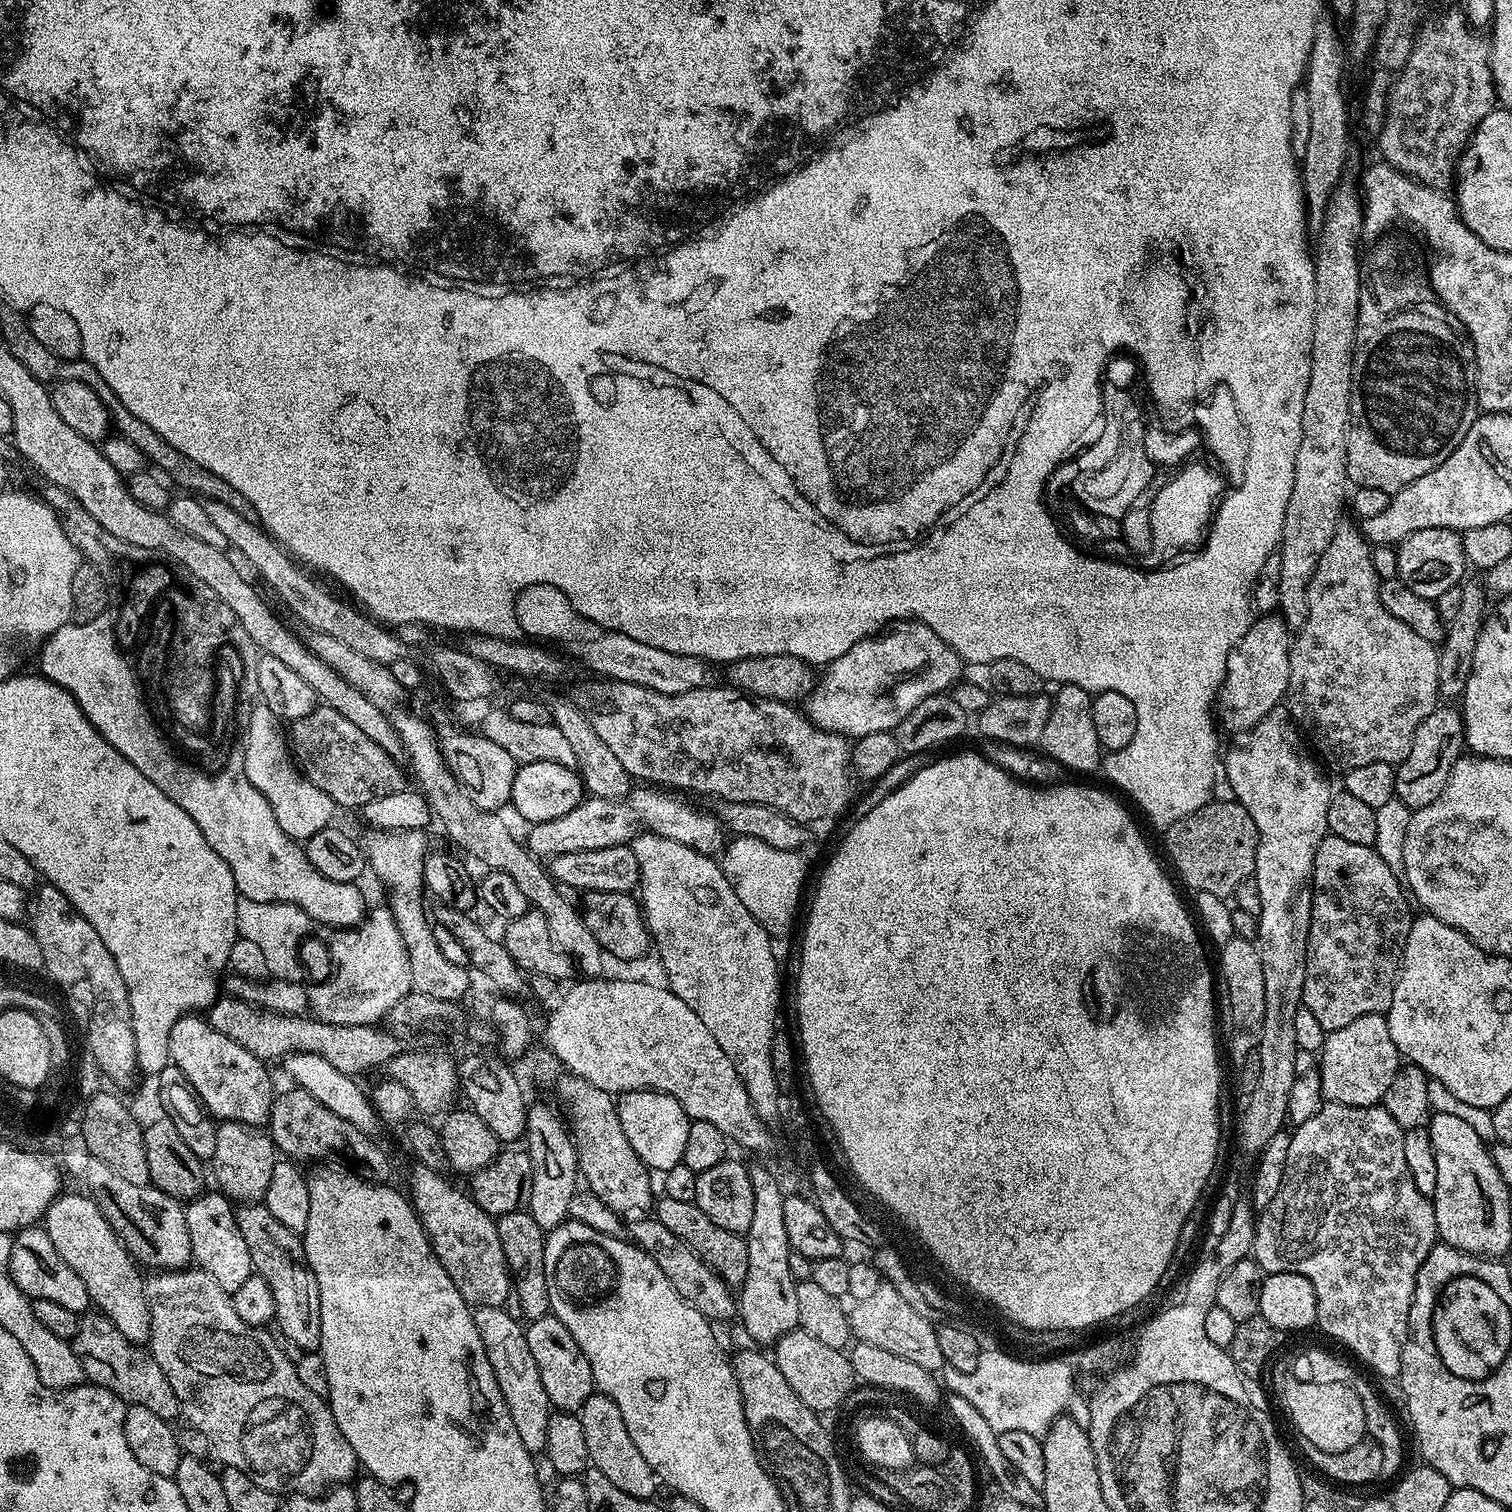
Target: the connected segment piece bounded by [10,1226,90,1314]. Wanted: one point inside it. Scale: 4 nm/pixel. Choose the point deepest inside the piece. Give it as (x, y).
(34, 1264)

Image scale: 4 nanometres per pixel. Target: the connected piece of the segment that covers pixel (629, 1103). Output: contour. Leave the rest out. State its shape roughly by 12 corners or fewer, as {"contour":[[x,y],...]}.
{"contour":[[623,1093],[616,1113],[649,1170],[682,1163],[690,1121],[670,1094]]}

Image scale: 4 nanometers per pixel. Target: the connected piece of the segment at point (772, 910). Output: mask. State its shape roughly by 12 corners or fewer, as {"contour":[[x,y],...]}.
{"contour":[[729,839],[730,886],[776,946],[804,892],[799,851]]}

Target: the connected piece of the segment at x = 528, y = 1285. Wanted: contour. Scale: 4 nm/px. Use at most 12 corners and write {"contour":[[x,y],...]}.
{"contour":[[528,1210],[496,1229],[514,1300],[528,1322],[554,1303],[546,1232]]}

